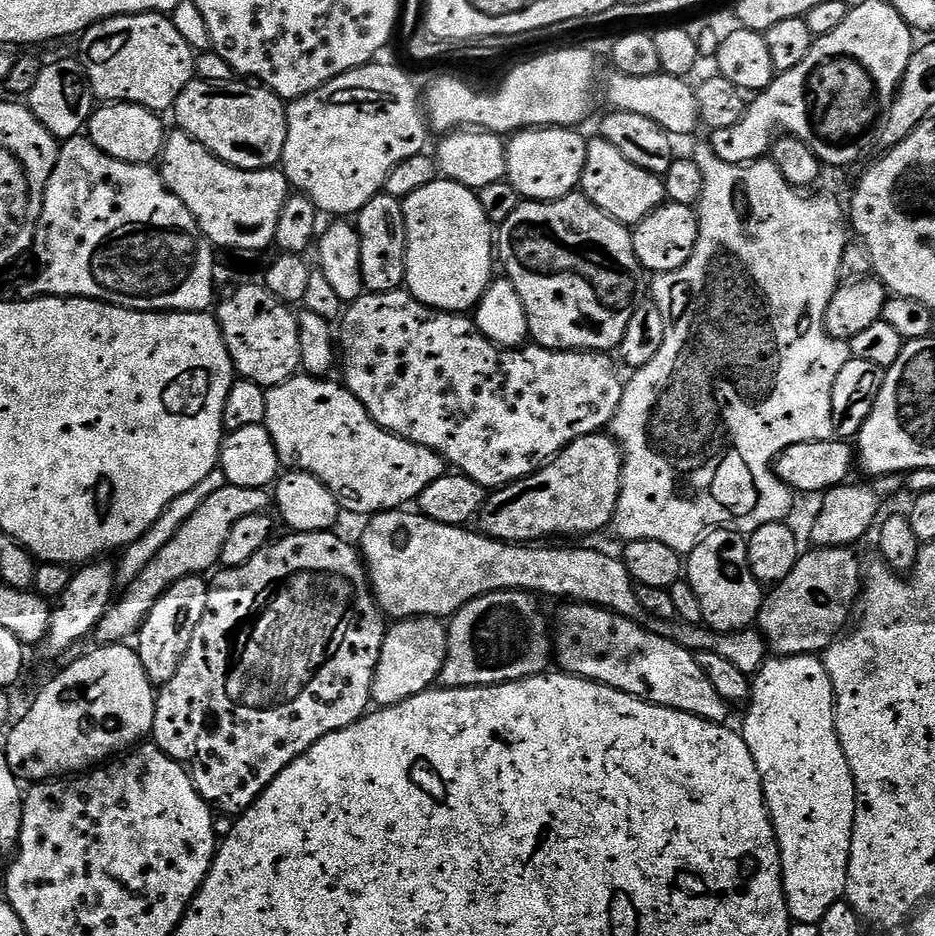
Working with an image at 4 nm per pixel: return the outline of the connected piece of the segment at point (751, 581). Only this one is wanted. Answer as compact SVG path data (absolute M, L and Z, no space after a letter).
M713 530L686 556L686 583L698 594L704 624L713 632L727 634L751 629L766 599L762 585L750 570L748 541L739 532Z

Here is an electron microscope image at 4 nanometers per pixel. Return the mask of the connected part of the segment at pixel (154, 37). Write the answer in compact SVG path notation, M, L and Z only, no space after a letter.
M158 12L111 16L85 28L79 40L78 59L88 75L93 97L100 102L137 104L164 114L196 76L197 53L178 34L178 26L174 26L172 19Z

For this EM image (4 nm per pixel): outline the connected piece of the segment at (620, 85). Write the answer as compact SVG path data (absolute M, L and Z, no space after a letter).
M613 75L608 84L608 100L617 112L633 112L642 114L642 118L650 118L667 130L669 136L679 138L688 136L695 128L701 127L698 98L693 85L683 76L651 76L650 78L630 78Z

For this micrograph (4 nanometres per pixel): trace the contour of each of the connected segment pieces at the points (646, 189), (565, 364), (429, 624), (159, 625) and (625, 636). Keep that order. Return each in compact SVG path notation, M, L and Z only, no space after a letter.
M603 138L588 140L586 150L586 166L582 170L579 191L598 210L602 210L610 218L620 224L634 226L642 222L642 218L650 215L655 208L665 203L663 179L650 170L642 170L642 166L634 166L622 150L610 146Z
M407 290L368 292L357 300L351 301L343 309L339 324L338 352L341 357L344 355L343 383L354 394L354 398L362 402L362 406L375 424L388 432L393 432L395 436L437 452L451 467L452 464L456 467L453 469L457 473L478 482L485 490L499 490L508 484L525 480L527 476L533 476L539 468L544 467L549 460L553 460L559 452L578 438L603 433L611 425L614 414L622 402L625 381L620 380L619 374L612 369L607 355L598 352L551 352L549 348L539 346L531 346L532 348L521 346L511 350L498 348L477 330L475 319L464 314L439 312L437 308L427 308L425 304L418 303Z
M409 618L393 623L393 625L393 628L391 625L385 631L382 654L378 658L378 666L372 683L372 704L382 708L401 704L406 698L414 698L418 694L429 691L439 681L448 649L448 630L439 619Z
M188 576L178 581L174 586L170 586L170 590L166 590L166 594L162 594L162 598L158 598L158 602L154 602L144 625L140 627L140 661L153 685L163 686L170 682L170 678L174 678L174 674L178 674L178 666L190 650L190 638L194 638L194 630L198 622L202 622L202 614L206 610L208 585L207 579L198 576Z
M569 603L560 612L560 629L554 632L554 656L563 671L617 688L628 696L646 700L663 708L689 712L714 724L724 724L728 704L702 672L693 653L687 652L667 636L653 636L647 628L615 616L591 604Z

